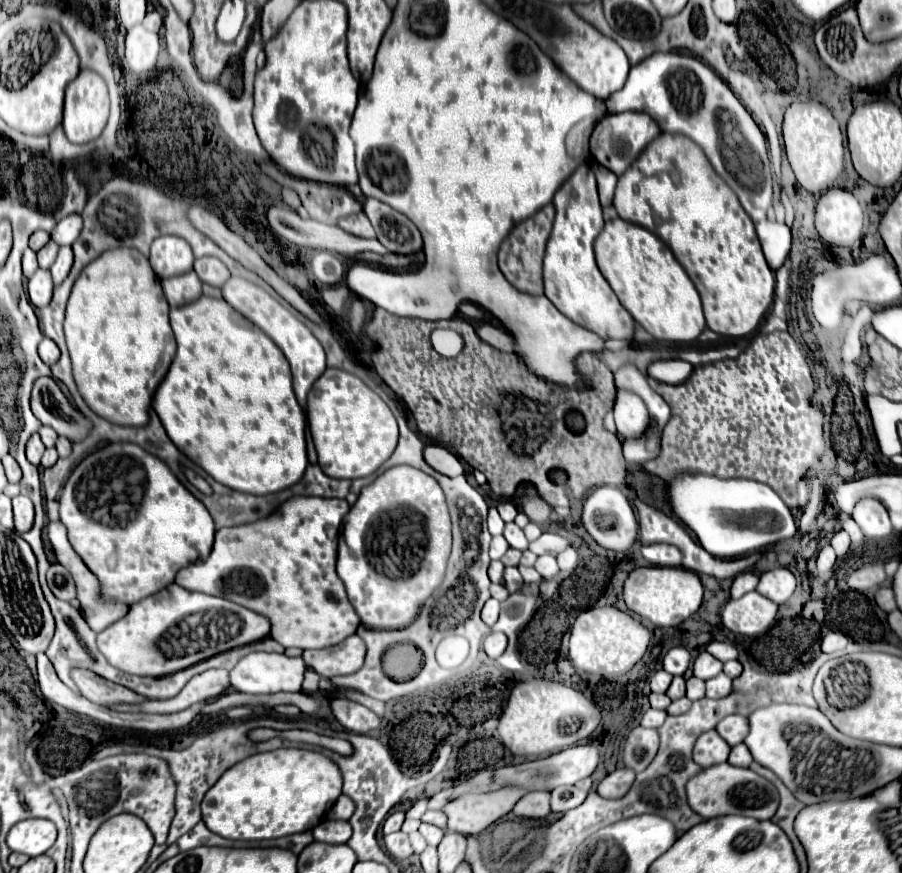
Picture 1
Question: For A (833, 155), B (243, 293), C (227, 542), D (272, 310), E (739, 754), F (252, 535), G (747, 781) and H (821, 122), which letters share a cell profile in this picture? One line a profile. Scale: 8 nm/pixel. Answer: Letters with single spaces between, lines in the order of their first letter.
A H
B D
C F
E
G

